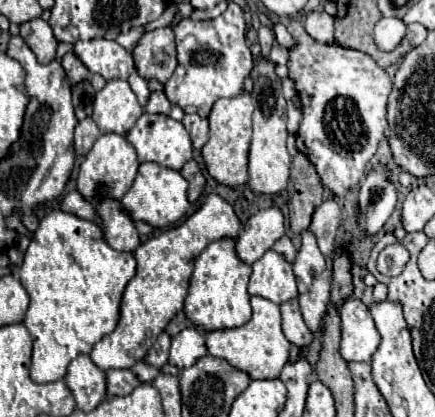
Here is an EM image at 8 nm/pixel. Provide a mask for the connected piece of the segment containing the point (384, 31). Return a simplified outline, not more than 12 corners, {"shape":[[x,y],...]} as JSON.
{"shape":[[381,19],[373,31],[381,51],[393,51],[405,37],[405,23]]}

